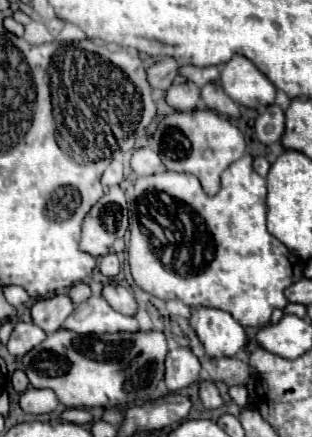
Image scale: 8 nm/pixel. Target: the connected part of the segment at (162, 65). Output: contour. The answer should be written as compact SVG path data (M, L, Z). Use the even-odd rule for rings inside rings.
M172 57L160 59L146 69L146 75L148 75L148 83L152 89L168 91L168 87L172 85L172 79L178 75L178 63Z

